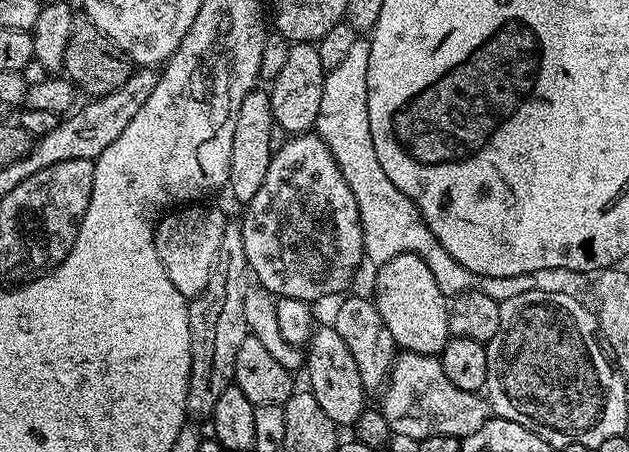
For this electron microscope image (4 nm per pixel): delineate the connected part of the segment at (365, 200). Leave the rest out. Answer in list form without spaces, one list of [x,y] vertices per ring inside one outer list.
[[[357,38],[354,46],[350,46],[346,59],[338,62],[338,66],[327,69],[326,83],[322,86],[322,106],[318,106],[314,129],[315,135],[326,142],[334,162],[338,162],[338,170],[342,170],[342,178],[346,178],[346,186],[350,186],[350,194],[354,194],[354,202],[358,202],[365,257],[369,261],[372,259],[373,265],[379,266],[403,252],[418,254],[430,266],[446,298],[457,296],[459,292],[475,290],[499,302],[541,287],[541,277],[536,274],[494,278],[466,270],[466,266],[450,258],[438,238],[429,230],[416,208],[416,203],[406,198],[406,194],[402,194],[402,190],[398,190],[398,186],[394,186],[394,182],[386,178],[386,170],[382,170],[378,163],[378,154],[374,154],[374,138],[370,134],[366,86],[369,66],[370,43],[367,39]]]

